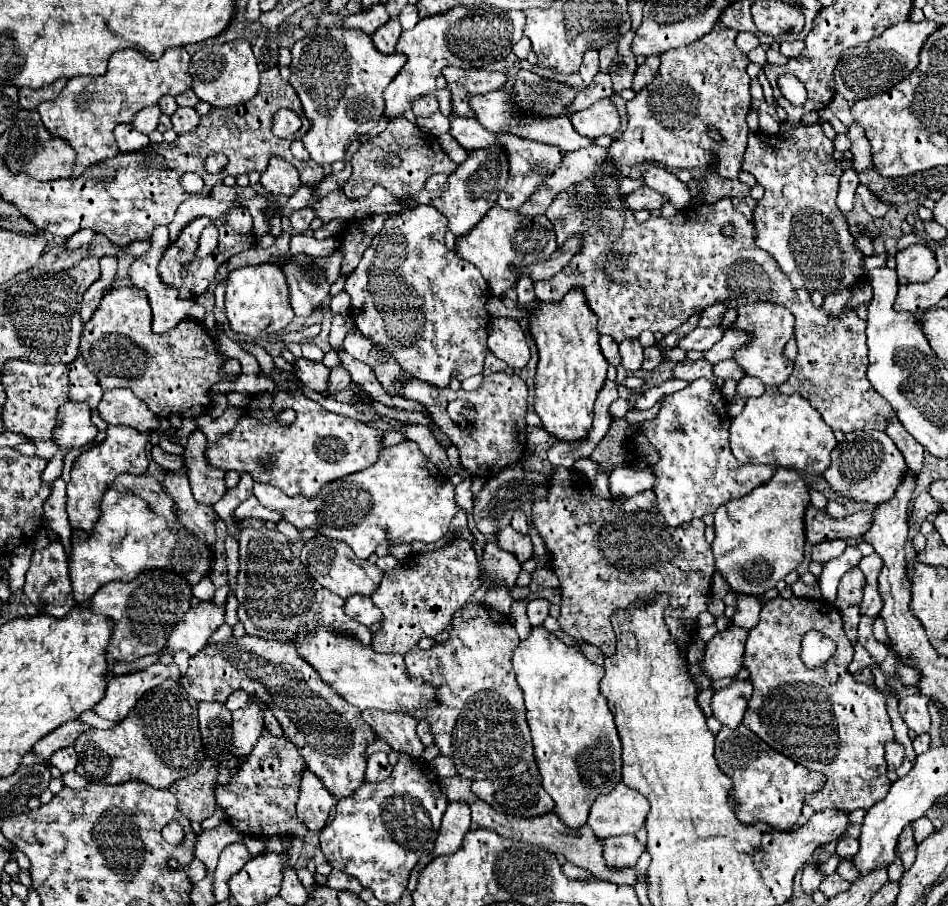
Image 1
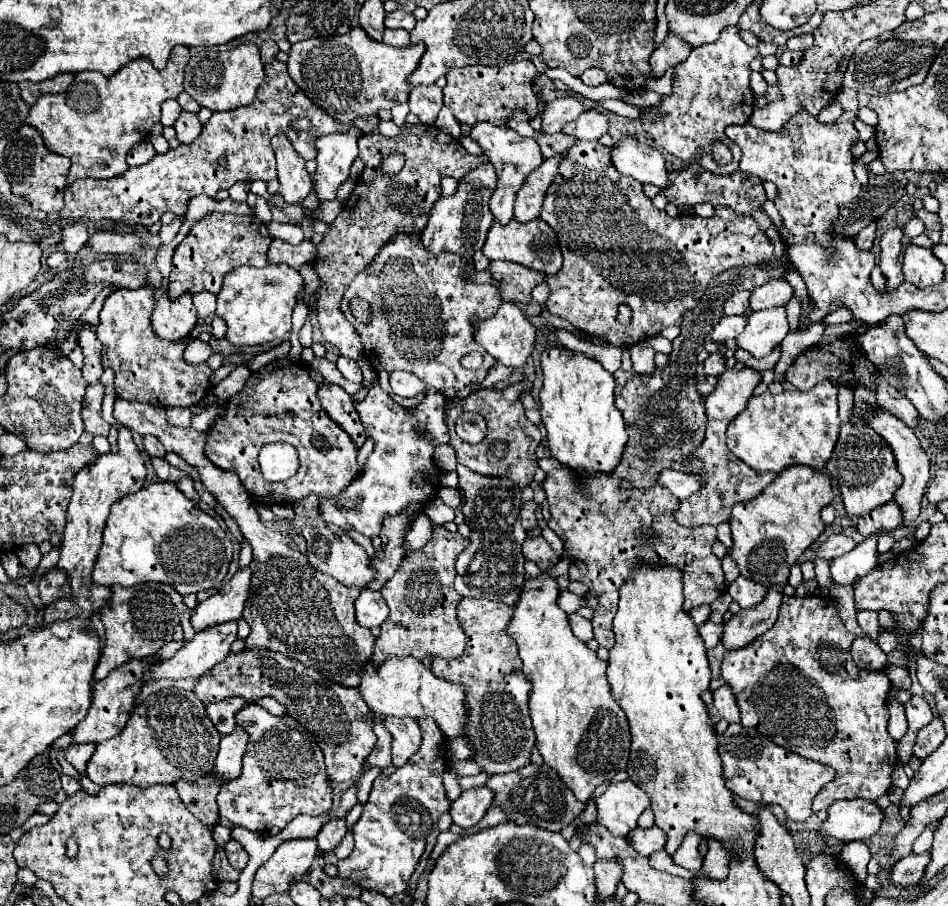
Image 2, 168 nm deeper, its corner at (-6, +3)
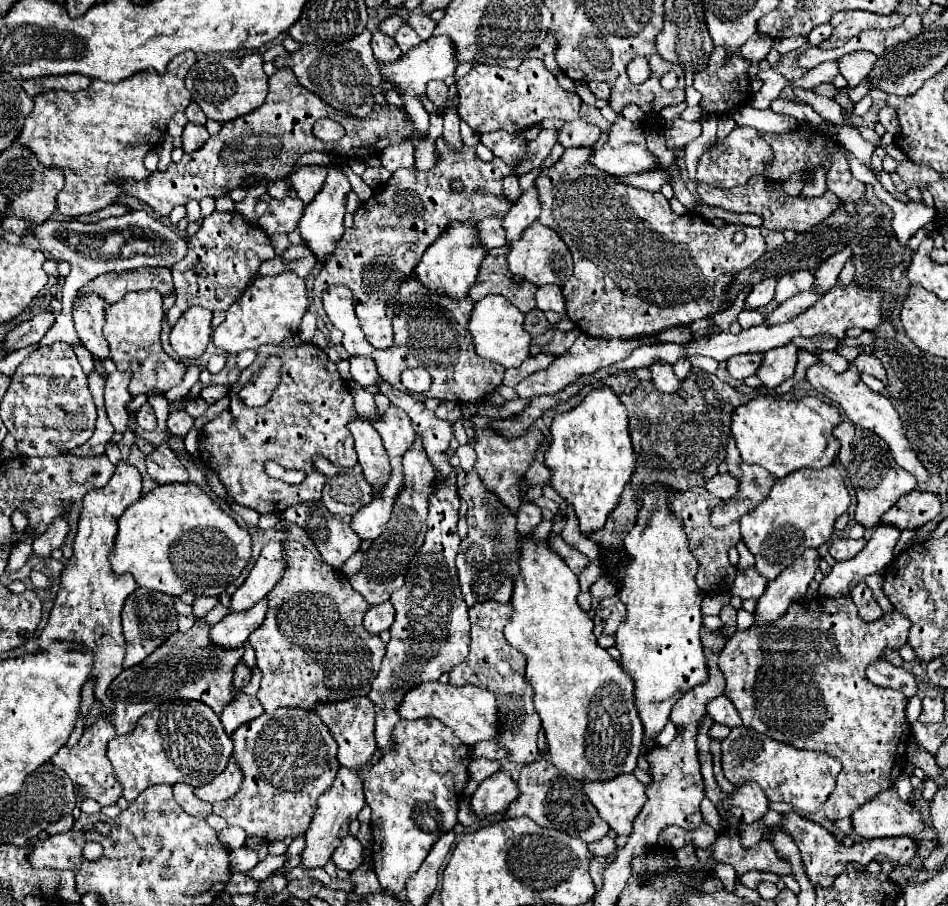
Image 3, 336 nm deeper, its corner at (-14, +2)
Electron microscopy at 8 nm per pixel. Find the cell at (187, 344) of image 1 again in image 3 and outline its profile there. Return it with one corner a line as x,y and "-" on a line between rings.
144,290
144,292
132,292
126,294
116,304
106,306
106,326
104,326
104,338
110,344
110,358
116,364
120,372
130,370
132,382
128,386
128,392
132,396
152,392
164,394
172,386
180,384
186,374
184,362
174,362
164,350
160,342
160,330
162,330
162,294
156,290

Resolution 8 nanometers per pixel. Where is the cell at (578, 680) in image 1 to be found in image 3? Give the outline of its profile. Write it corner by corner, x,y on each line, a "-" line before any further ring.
526,502
518,508
516,518
518,530
526,540
522,542
520,572
516,574
512,594
514,616
504,626
504,636
526,656
526,678
534,688
534,708
542,718
550,762
572,778
584,782
606,782
624,772
632,772
636,768
644,740
642,722
634,708
632,680
620,670
620,664
596,644
596,636
592,634
592,618
576,602
576,596
580,594
576,574
560,560
558,554
548,550
546,542
534,544
528,538
530,530
540,522
540,508
532,502

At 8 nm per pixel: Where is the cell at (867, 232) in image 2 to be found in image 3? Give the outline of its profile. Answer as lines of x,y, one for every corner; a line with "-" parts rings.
854,257
849,258
845,263
843,269
838,276
838,282
840,282
840,284
846,285
853,281
855,274
854,260

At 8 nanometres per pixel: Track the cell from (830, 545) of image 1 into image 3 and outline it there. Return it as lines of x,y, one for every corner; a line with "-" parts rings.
842,538
842,540
834,540
830,544
830,556
836,560
850,560
854,558
862,548
866,546
866,540
852,540
852,538

